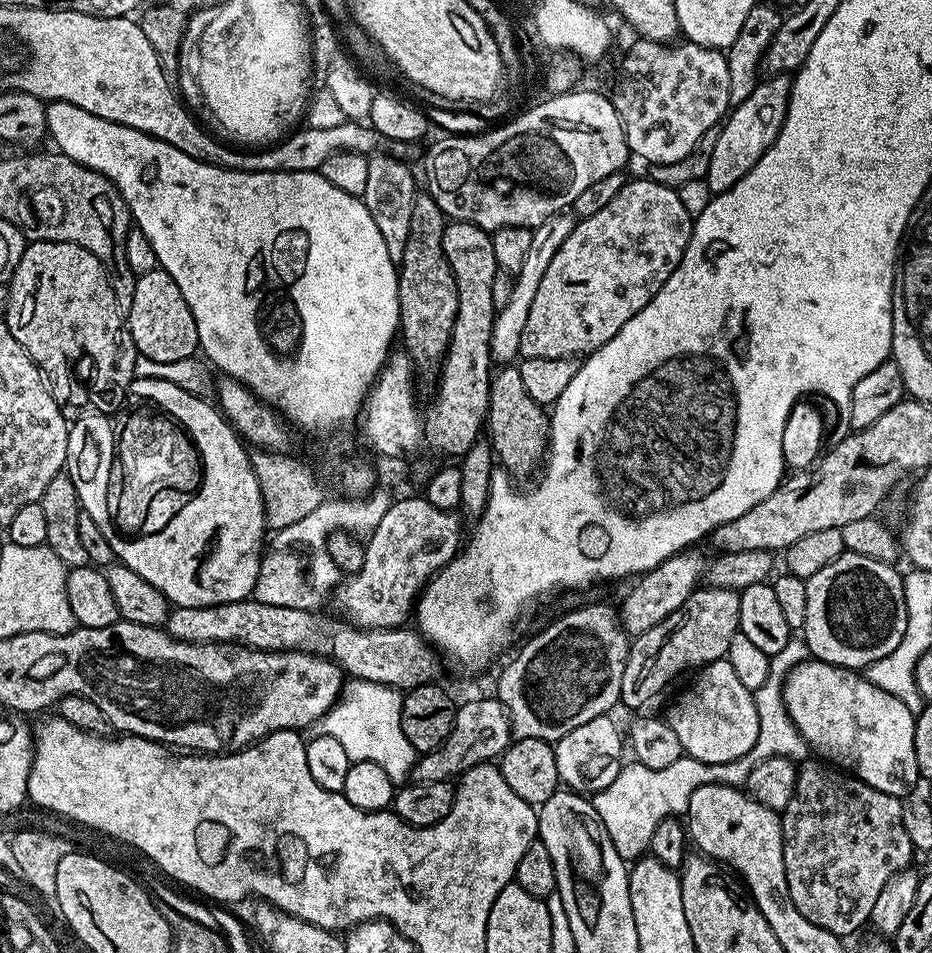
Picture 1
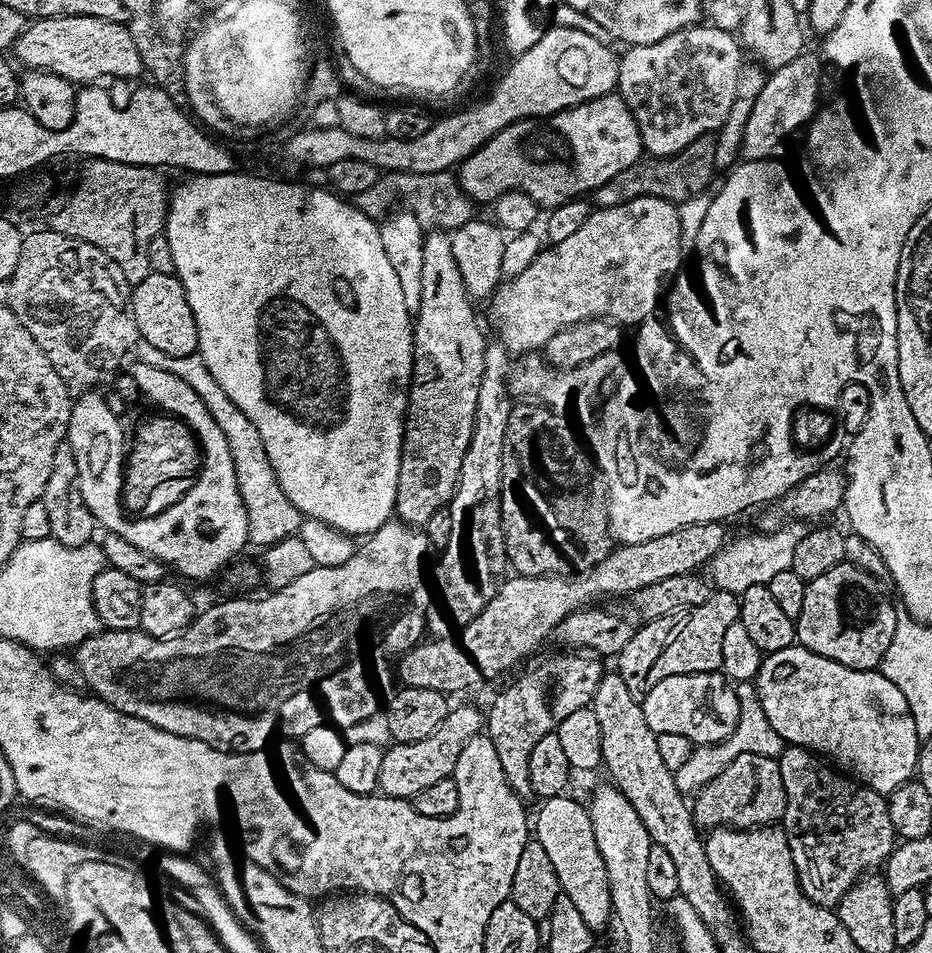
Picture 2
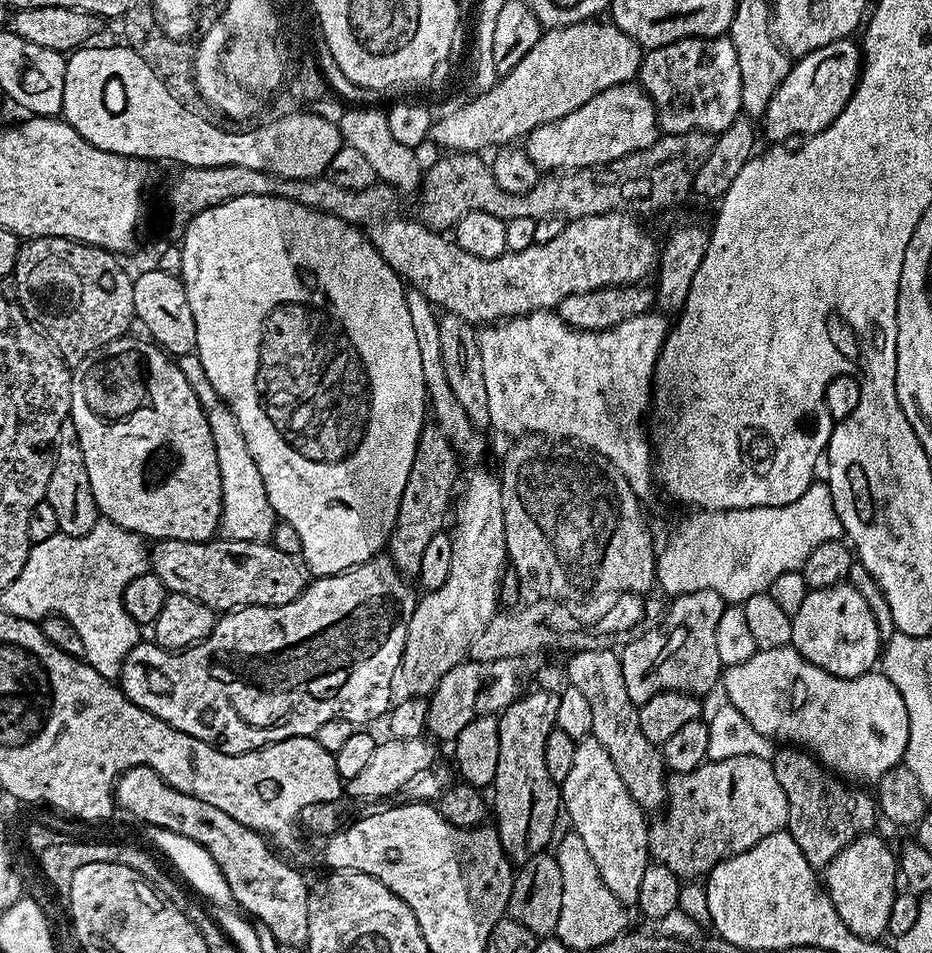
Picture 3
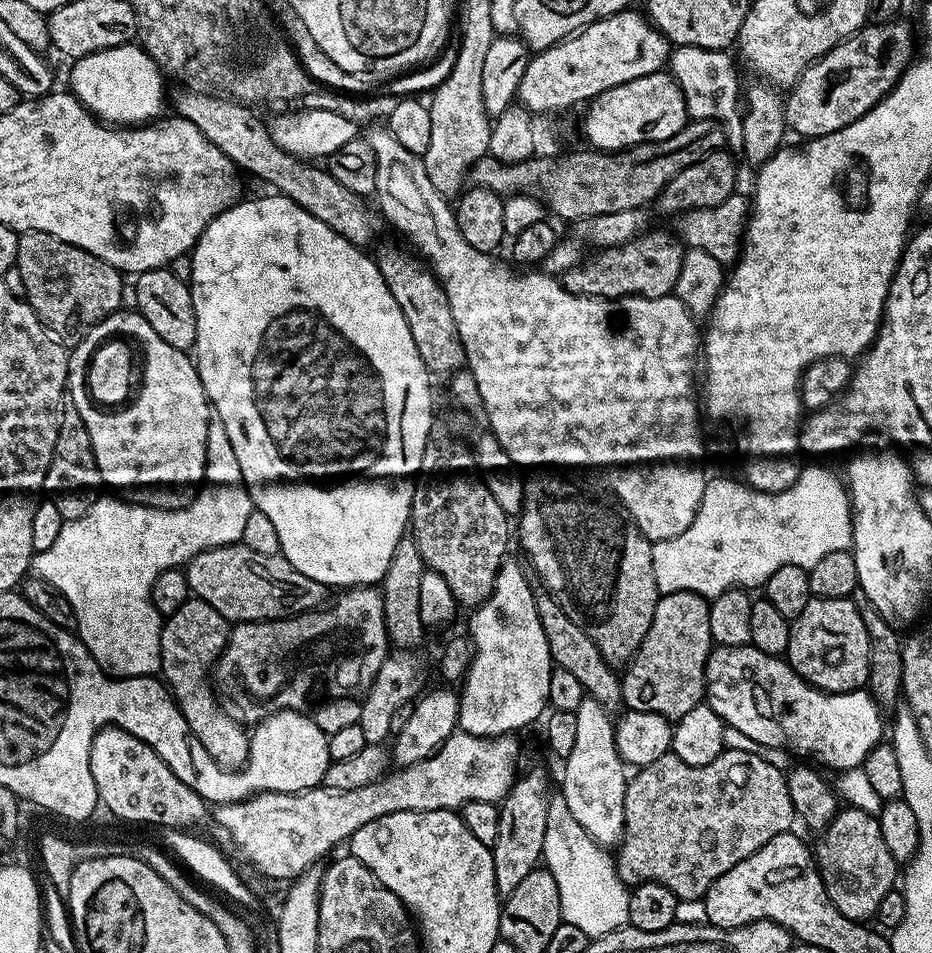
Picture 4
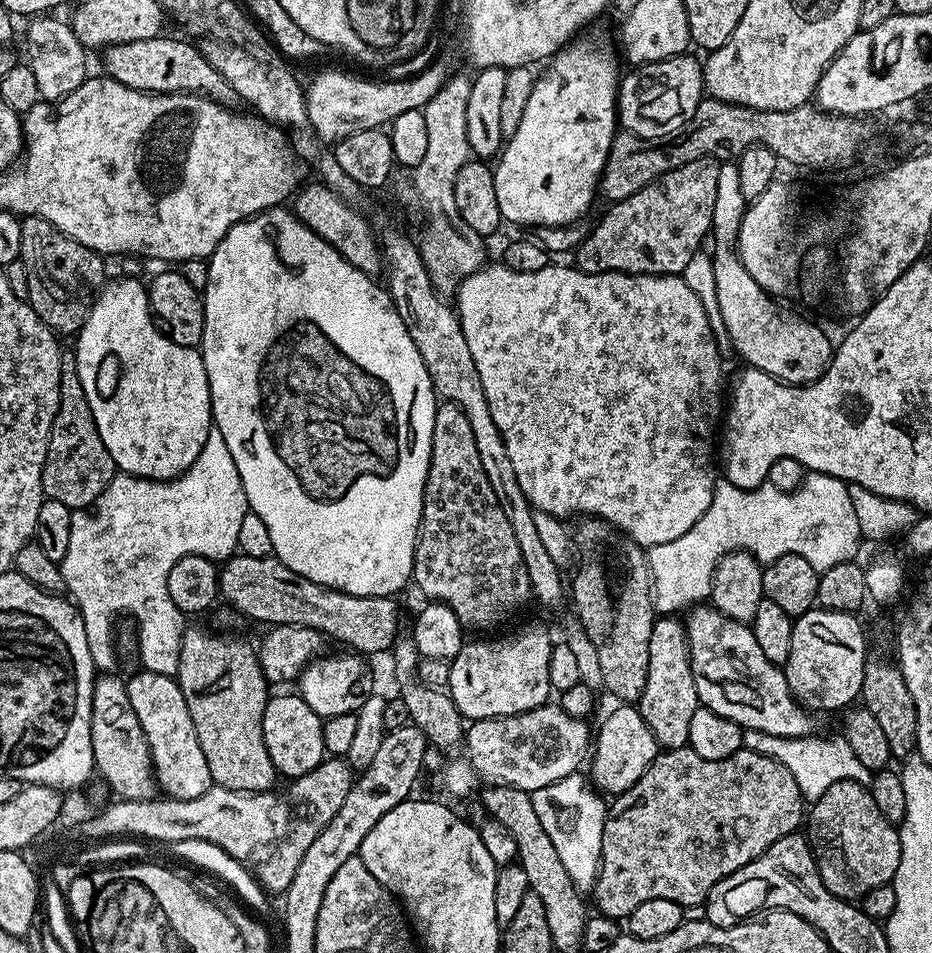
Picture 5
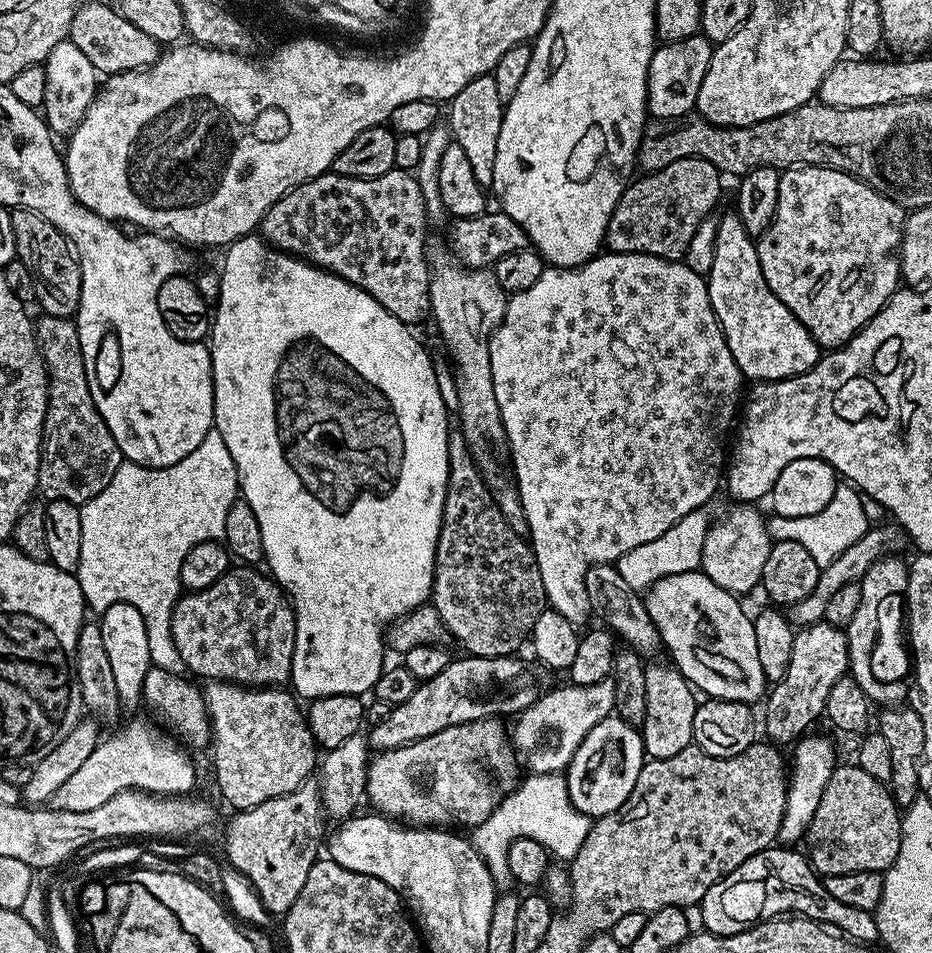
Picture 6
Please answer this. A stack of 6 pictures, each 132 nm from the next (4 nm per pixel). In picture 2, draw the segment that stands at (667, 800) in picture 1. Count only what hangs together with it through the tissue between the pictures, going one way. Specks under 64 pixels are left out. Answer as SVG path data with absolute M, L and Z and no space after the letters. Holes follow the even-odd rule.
M748 682L741 683L738 688L740 697L740 717L738 726L732 731L731 736L720 744L702 744L693 747L690 758L674 774L678 790L685 794L695 794L700 791L702 785L718 778L722 770L740 754L762 754L763 756L779 757L782 751L782 741L770 726L770 722L764 716L764 711L757 698L753 685Z

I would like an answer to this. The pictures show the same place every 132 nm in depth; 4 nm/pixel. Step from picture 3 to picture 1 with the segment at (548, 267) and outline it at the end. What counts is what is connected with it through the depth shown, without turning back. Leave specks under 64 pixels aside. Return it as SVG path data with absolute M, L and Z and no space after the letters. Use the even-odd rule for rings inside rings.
M641 178L641 180L629 179L622 186L622 190L618 190L618 194L614 194L610 206L602 206L602 210L598 210L598 214L583 217L573 227L570 238L566 238L562 242L558 254L554 254L554 259L551 260L545 276L542 277L542 282L538 282L538 294L534 294L532 319L527 332L522 334L520 356L526 360L530 358L566 358L567 356L584 358L596 352L606 342L610 342L610 338L614 338L614 334L618 334L618 330L622 330L622 326L626 326L626 322L630 322L630 318L634 318L634 314L642 311L658 294L658 290L662 290L666 278L670 278L670 274L674 274L678 262L682 262L684 251L692 237L693 223L694 218L686 212L685 206L682 206L682 199L679 198L677 189L667 188L647 178Z

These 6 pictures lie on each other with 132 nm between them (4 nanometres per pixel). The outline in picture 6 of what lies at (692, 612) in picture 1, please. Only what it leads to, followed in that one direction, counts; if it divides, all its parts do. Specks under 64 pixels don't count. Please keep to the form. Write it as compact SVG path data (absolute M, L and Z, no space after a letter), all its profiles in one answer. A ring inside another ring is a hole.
M649 663L646 667L646 718L642 725L645 753L651 759L674 758L693 743L694 714L698 696L688 679L671 663Z

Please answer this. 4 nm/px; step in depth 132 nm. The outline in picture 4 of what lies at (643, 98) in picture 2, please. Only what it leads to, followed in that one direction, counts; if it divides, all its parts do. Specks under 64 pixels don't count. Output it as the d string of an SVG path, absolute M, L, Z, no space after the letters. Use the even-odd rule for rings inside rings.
M682 44L671 49L666 68L684 91L686 110L691 119L717 120L725 130L730 129L731 132L732 127L731 135L739 138L744 125L742 84L740 88L740 76L736 73L737 61L732 61L728 55L727 51L719 48Z

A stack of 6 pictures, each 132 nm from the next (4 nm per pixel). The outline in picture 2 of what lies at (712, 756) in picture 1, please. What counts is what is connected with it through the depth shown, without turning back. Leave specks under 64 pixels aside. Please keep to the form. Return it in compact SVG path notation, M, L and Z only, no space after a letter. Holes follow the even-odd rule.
M720 672L674 674L670 678L662 678L662 682L655 684L643 697L642 707L646 726L650 726L657 736L682 734L682 738L690 738L694 746L720 744L727 740L738 726L740 717L737 689Z

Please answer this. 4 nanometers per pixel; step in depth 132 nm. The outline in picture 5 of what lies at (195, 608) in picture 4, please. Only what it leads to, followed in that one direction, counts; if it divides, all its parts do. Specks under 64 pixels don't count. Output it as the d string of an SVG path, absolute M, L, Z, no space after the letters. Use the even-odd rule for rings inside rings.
M185 627L174 679L182 690L182 698L186 698L186 710L190 710L190 722L194 722L198 746L202 746L202 754L206 754L206 766L210 766L213 785L235 792L269 791L273 787L271 784L278 780L264 741L264 711L270 699L270 685L260 669L260 657L253 645L251 648L236 636L219 636L208 628Z

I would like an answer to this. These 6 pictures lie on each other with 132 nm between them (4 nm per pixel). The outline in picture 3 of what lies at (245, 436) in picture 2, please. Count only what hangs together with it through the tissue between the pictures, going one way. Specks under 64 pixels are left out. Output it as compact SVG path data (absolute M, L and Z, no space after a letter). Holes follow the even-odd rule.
M182 356L179 357L178 363L182 374L186 374L186 382L190 382L198 402L207 411L210 430L214 434L214 450L218 450L218 470L222 478L219 531L229 540L267 541L273 535L278 517L270 506L270 498L266 494L262 476L258 474L258 466L254 458L250 458L250 450L246 450L246 438L242 438L242 430L238 430L238 422L232 411L225 406L218 390L210 386L210 378L206 378L206 370L202 370L199 356Z

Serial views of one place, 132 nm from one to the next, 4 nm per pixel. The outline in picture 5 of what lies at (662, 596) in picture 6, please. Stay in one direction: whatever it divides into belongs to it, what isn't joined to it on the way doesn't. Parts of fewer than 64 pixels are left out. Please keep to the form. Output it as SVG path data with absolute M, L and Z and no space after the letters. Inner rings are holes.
M711 606L693 607L687 616L688 657L703 707L722 718L730 718L730 722L743 729L753 728L786 738L813 735L813 717L793 698L783 667L762 654L748 624L726 618L726 614Z

